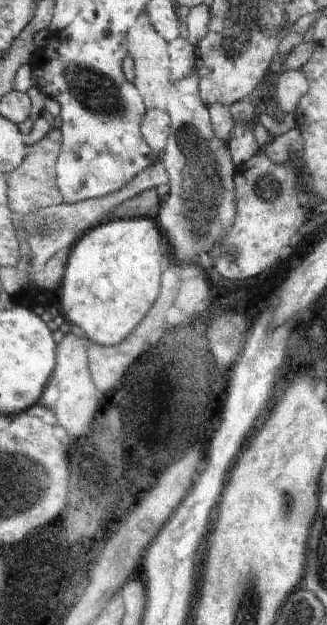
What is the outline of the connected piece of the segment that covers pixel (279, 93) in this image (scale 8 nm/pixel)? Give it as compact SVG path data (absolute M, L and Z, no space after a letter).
M285 70L281 75L272 78L270 92L283 112L292 112L299 99L307 93L307 81L298 70Z

